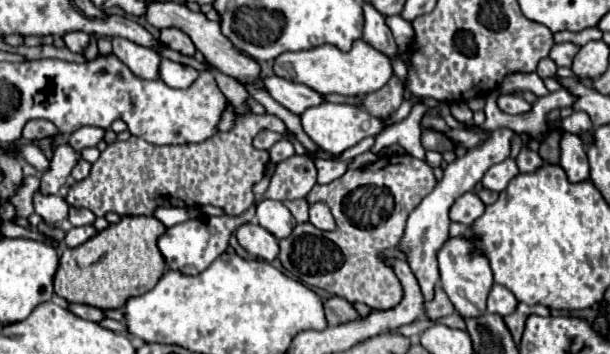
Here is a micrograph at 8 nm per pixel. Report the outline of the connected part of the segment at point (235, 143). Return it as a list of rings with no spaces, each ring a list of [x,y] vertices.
[[[250,114],[236,120],[236,126],[230,132],[218,132],[212,138],[200,142],[200,144],[182,144],[182,146],[156,146],[146,142],[144,138],[130,136],[130,140],[120,142],[116,140],[110,144],[100,158],[92,164],[92,172],[86,180],[76,182],[68,190],[68,204],[78,208],[88,208],[96,216],[106,216],[108,212],[116,212],[120,216],[150,216],[154,208],[168,204],[168,206],[218,206],[228,216],[240,216],[254,204],[252,184],[258,182],[264,176],[266,164],[268,164],[268,152],[256,150],[252,146],[252,138],[260,130],[284,130],[284,122],[274,114]]]

